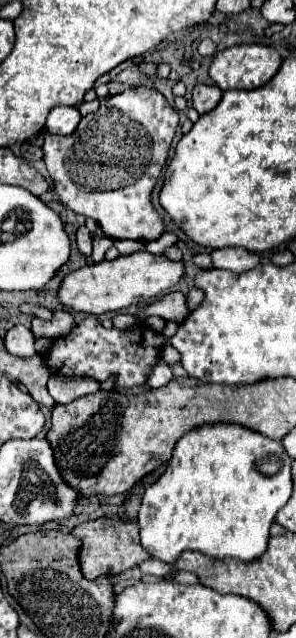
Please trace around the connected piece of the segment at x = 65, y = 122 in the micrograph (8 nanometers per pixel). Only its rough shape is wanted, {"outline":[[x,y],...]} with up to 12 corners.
{"outline":[[52,107],[42,133],[70,135],[82,115],[76,107]]}

